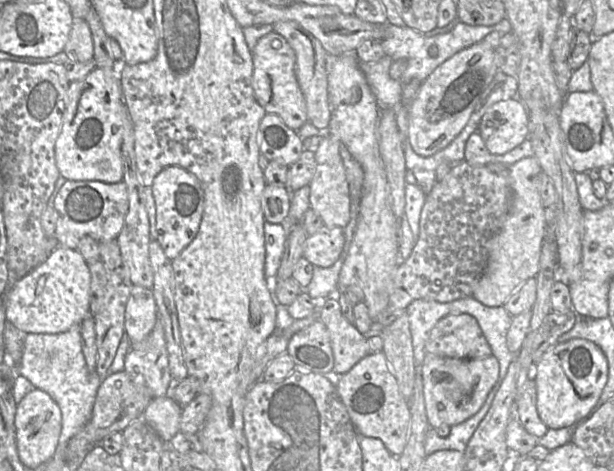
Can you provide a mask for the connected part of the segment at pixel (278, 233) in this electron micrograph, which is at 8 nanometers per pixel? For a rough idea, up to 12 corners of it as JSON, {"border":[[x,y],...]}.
{"border":[[264,223],[264,271],[275,294],[276,275],[289,229],[283,223]]}

